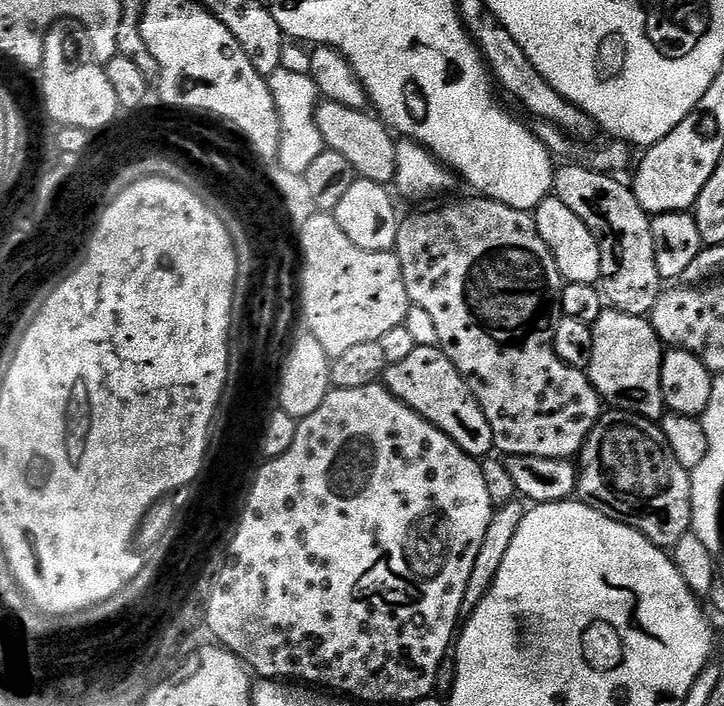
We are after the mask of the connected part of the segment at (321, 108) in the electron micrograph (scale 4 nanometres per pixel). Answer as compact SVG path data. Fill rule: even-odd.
M324 100L316 107L316 126L321 131L325 145L343 154L350 161L350 166L354 166L359 179L385 186L395 181L398 170L397 141L388 125L371 111L350 110L350 106L338 106L338 102Z

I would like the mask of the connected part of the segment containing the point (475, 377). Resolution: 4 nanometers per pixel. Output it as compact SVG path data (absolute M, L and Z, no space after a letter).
M472 199L476 200L460 200L457 204L448 204L445 208L434 209L433 212L420 212L417 216L408 217L405 215L401 219L394 251L402 266L406 294L415 307L430 313L430 318L438 330L438 347L444 351L446 358L450 358L450 362L454 362L458 374L462 374L462 378L470 386L478 406L482 406L482 414L486 414L486 422L490 422L490 430L494 430L492 446L497 453L504 452L500 454L505 457L529 456L530 458L558 458L559 460L575 457L580 447L586 442L590 430L600 421L602 399L589 380L587 371L572 368L566 362L562 362L562 358L558 358L556 347L552 345L556 337L558 317L562 312L560 271L546 242L542 242L542 234L538 234L536 218L532 212L514 210L497 200Z

